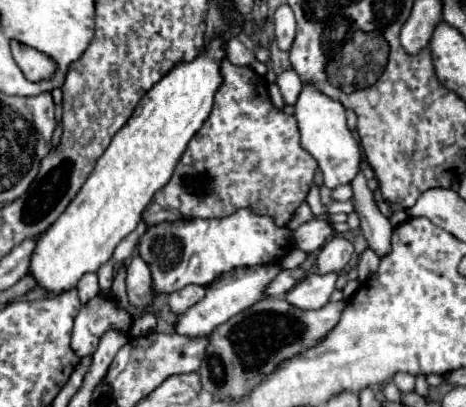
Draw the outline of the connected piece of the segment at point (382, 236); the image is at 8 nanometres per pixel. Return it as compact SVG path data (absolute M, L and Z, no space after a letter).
M359 173L355 177L355 181L351 183L353 187L353 203L355 203L355 211L361 219L361 231L369 243L369 249L375 251L377 257L385 257L391 249L391 233L393 233L393 225L389 223L389 219L377 209L375 201L373 201L373 193L367 187L367 179L363 173Z

